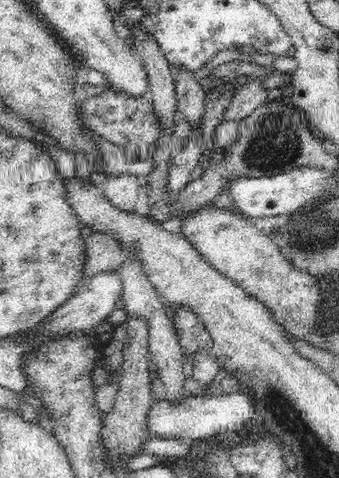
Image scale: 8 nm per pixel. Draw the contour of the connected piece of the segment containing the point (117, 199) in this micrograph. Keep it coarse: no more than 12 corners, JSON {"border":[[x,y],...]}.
{"border":[[135,175],[107,177],[100,186],[104,197],[126,213],[142,188]]}

